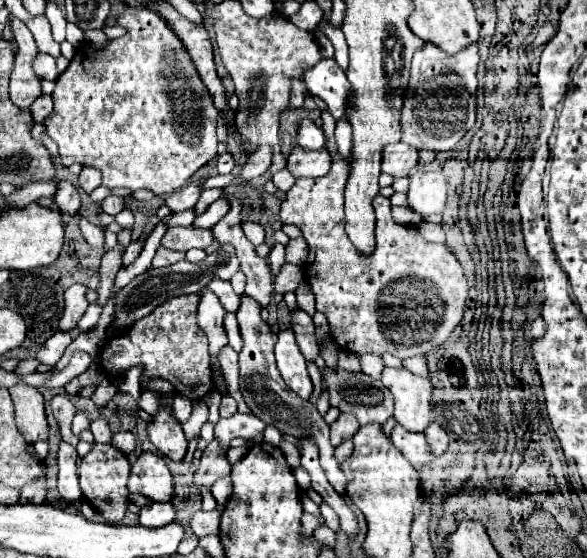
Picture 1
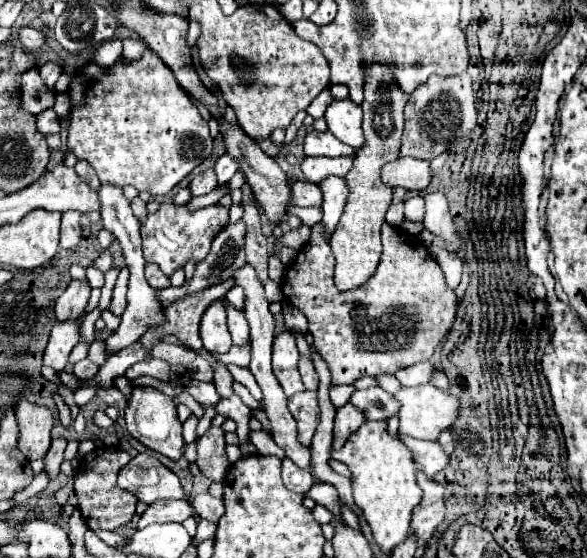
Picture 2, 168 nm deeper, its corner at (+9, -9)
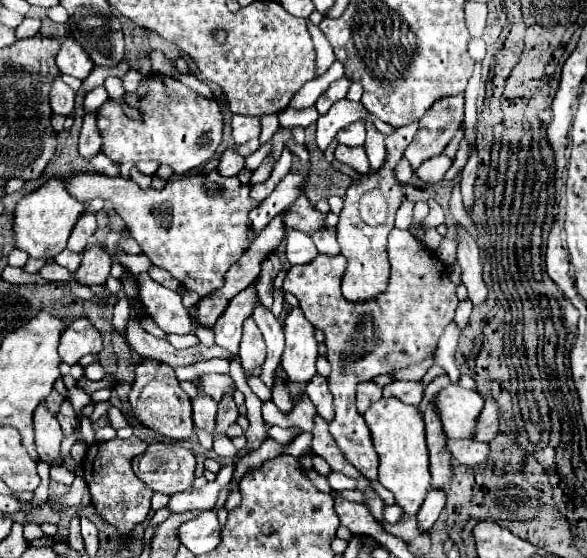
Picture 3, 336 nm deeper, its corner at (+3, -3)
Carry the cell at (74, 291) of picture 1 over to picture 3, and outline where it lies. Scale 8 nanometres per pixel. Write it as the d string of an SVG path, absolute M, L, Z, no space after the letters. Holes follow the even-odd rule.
M89 245L83 253L81 267L75 273L75 281L85 287L95 287L105 283L111 267L111 257L103 251L101 245Z

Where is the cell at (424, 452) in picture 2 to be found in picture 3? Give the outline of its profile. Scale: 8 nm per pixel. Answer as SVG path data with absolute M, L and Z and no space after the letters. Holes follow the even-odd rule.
M471 439L461 441L449 441L445 445L453 457L453 465L479 465L487 459L489 447L487 443L477 443Z

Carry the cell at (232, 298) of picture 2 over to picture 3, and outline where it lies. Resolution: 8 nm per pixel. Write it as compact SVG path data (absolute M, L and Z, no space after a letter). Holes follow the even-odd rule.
M257 301L251 317L255 319L255 323L257 323L257 327L261 329L263 337L265 337L265 343L267 343L267 361L263 363L263 369L275 371L277 365L279 365L279 361L281 361L283 343L285 343L283 327L281 327L281 323L277 321L277 317L275 317L267 307L263 307L261 301Z

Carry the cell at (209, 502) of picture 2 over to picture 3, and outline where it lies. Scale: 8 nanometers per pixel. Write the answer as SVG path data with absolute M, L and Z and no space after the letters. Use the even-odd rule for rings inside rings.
M153 443L133 459L135 475L157 493L179 493L193 487L195 457L189 449Z

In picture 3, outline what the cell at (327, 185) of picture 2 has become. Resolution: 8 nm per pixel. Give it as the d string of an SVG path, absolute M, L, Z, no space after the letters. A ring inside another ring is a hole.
M323 227L317 233L311 235L315 247L319 253L325 255L337 255L339 253L339 245L337 245L337 231L335 227Z

